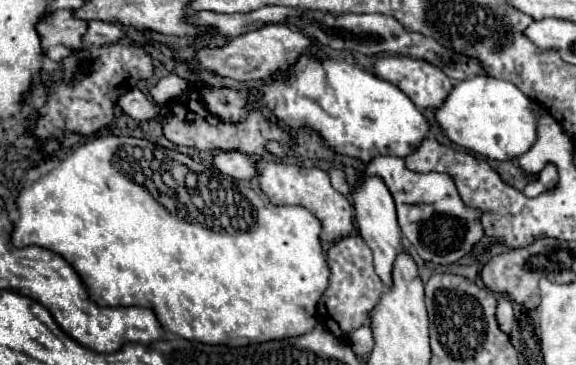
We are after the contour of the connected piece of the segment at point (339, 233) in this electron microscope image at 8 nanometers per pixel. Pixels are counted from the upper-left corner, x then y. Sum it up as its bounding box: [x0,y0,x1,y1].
[254,160,354,244]

